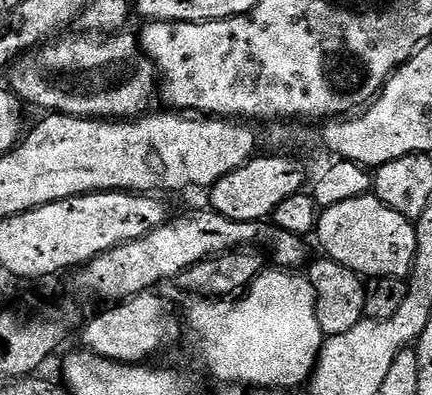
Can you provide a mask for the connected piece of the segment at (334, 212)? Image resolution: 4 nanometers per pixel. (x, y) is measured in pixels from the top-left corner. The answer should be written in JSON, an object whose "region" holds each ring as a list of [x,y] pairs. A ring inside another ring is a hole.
{"region":[[[375,194],[350,197],[350,201],[323,208],[314,235],[320,238],[320,247],[324,250],[321,252],[327,258],[358,276],[407,280],[412,273],[416,256],[416,224],[402,217],[402,213],[394,213],[394,209],[387,207]]]}

